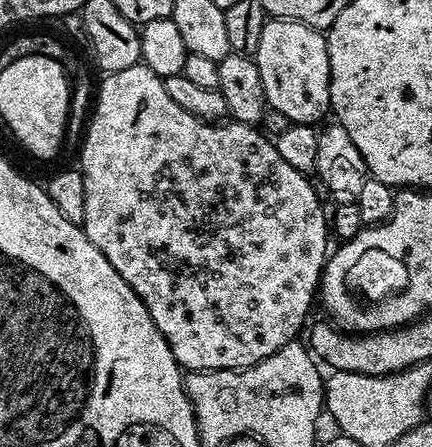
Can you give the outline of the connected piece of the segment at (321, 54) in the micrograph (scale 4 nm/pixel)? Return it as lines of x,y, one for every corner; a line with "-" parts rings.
268,19
267,25
261,30
261,46
257,46
253,59
261,74
261,86
265,90
268,105
281,110
281,114
285,114
285,118
289,118
292,124
315,126
323,115
331,112
331,67
327,38
320,29
302,20

